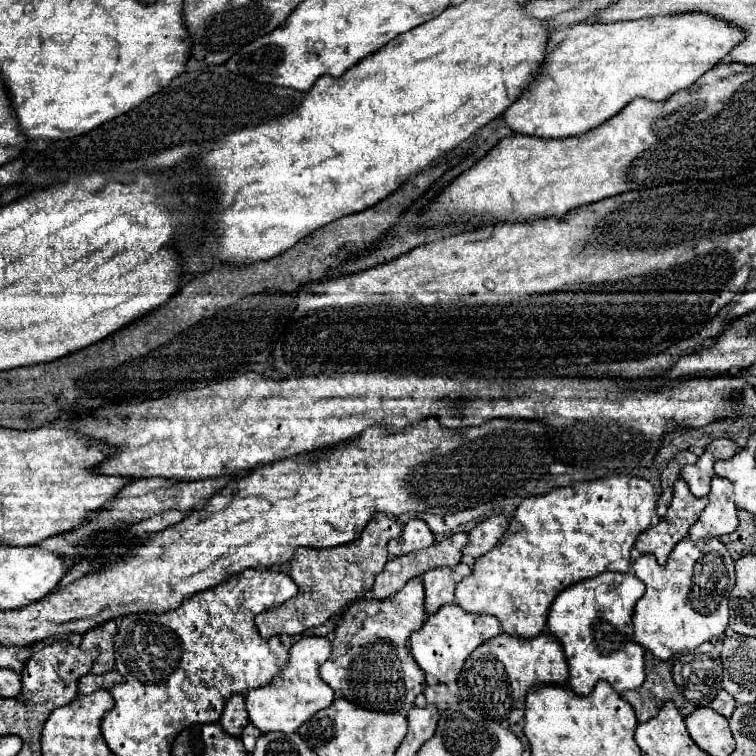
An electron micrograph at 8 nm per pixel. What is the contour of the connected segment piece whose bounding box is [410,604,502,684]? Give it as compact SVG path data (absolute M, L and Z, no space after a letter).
M448 604L442 606L438 612L430 614L424 626L410 636L410 652L426 674L434 676L442 684L448 684L448 682L456 682L464 666L464 660L470 656L470 652L476 650L480 644L488 642L490 638L498 636L500 632L502 626L494 616L472 614L460 608L458 604Z

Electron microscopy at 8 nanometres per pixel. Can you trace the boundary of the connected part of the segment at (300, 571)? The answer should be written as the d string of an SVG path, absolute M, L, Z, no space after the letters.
M378 512L362 530L362 536L350 544L322 550L298 548L290 560L290 576L298 584L298 594L288 602L256 616L254 622L260 636L270 638L274 634L302 634L306 628L324 624L344 606L364 598L372 590L376 574L380 574L388 562L386 544L392 538L400 538L400 534L402 526Z

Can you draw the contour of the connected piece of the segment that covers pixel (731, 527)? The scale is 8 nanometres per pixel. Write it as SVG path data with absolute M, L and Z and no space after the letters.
M714 476L712 478L712 490L708 496L708 506L696 520L696 524L690 528L690 540L700 540L704 536L724 536L732 534L738 528L738 516L736 516L736 504L734 504L734 486L726 478Z

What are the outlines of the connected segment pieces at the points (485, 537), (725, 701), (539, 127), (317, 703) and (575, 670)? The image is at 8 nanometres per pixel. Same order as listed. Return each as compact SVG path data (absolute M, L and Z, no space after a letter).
M498 514L498 516L490 516L482 522L478 522L470 536L470 542L464 546L464 558L480 558L484 554L488 554L496 542L502 538L502 534L508 530L508 520L506 516Z
M720 690L718 696L716 696L714 702L712 702L712 708L714 708L718 714L722 714L724 718L730 718L732 712L734 712L734 708L736 708L736 700L734 700L726 690Z
M674 14L674 16L650 16L640 20L620 22L582 22L568 28L554 30L548 42L546 64L540 78L522 94L518 102L504 114L504 122L528 136L538 138L568 138L580 136L590 128L600 126L614 114L618 114L634 98L642 96L654 102L666 100L678 90L692 86L704 72L720 64L734 46L744 40L744 30L728 20L710 14Z
M304 636L290 648L288 664L270 684L246 692L248 718L260 732L296 732L318 710L324 710L334 702L332 688L318 674L318 668L328 660L330 650L328 638Z
M604 572L592 580L572 584L552 602L548 630L562 644L574 694L588 696L600 680L606 680L616 692L642 686L644 650L632 640L632 612L642 596L644 584L634 574Z

